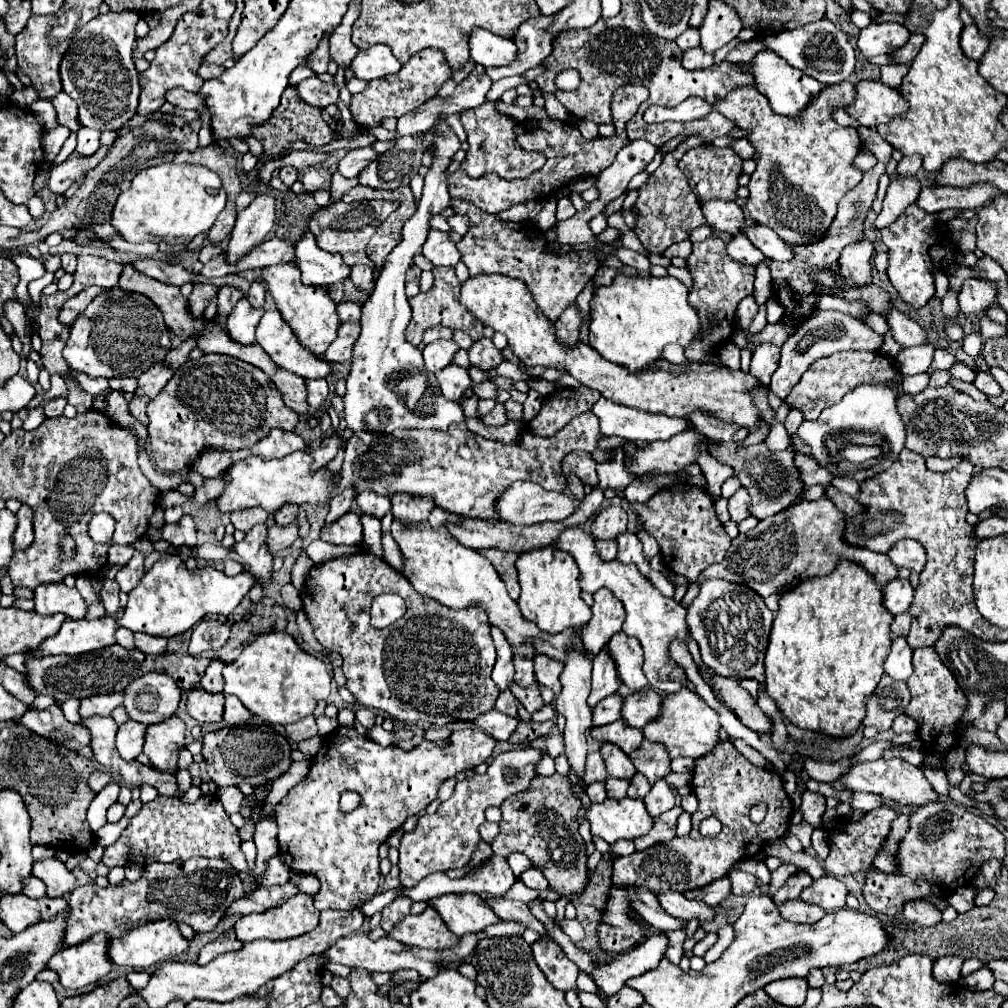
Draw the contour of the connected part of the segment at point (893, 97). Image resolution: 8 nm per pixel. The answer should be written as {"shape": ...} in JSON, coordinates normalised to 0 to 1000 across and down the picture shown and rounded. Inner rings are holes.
{"shape":[[[853,79],[849,83],[849,99],[839,105],[839,111],[859,127],[879,123],[885,115],[899,111],[901,103],[891,89],[881,87],[869,79]]]}

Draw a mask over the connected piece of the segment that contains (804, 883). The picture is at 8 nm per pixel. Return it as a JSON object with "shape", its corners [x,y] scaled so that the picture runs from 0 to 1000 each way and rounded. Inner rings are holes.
{"shape":[[[792,863],[786,867],[780,877],[768,887],[768,895],[774,897],[774,893],[792,893],[794,885],[806,877],[806,869],[800,863]]]}

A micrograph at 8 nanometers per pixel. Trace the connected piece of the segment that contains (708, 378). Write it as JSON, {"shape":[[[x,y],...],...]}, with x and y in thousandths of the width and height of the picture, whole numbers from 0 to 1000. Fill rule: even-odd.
{"shape":[[[480,272],[464,276],[458,284],[456,300],[480,321],[498,329],[504,335],[504,345],[520,363],[540,363],[560,367],[571,375],[577,383],[593,387],[599,395],[629,403],[641,409],[657,409],[669,415],[683,415],[687,409],[702,409],[718,419],[728,419],[736,425],[748,425],[756,413],[746,399],[744,387],[754,383],[750,375],[734,367],[714,365],[710,361],[667,361],[661,357],[651,357],[635,369],[625,369],[615,361],[599,357],[593,349],[587,349],[583,341],[573,339],[569,345],[556,341],[550,331],[550,321],[534,308],[520,280],[498,274]]]}

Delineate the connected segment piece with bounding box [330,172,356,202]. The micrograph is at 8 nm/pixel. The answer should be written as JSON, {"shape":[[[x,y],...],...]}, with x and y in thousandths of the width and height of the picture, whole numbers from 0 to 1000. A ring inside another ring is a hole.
{"shape":[[[331,171],[331,175],[329,175],[329,188],[327,188],[327,192],[329,192],[329,200],[335,200],[335,198],[339,196],[339,192],[345,190],[347,187],[351,187],[351,185],[353,185],[353,177],[341,179],[335,171]]]}

